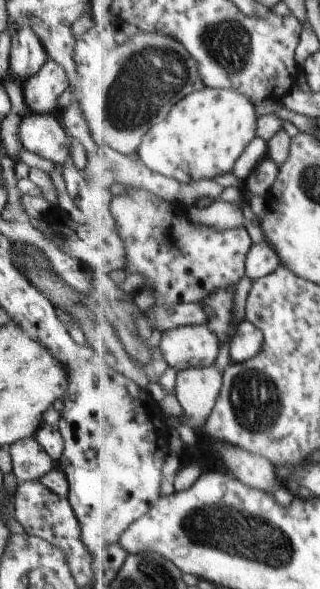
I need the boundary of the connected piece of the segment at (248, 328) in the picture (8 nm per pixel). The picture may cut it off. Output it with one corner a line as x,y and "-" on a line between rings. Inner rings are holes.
244,320
231,344
232,362
249,362
265,348
265,332
254,322

